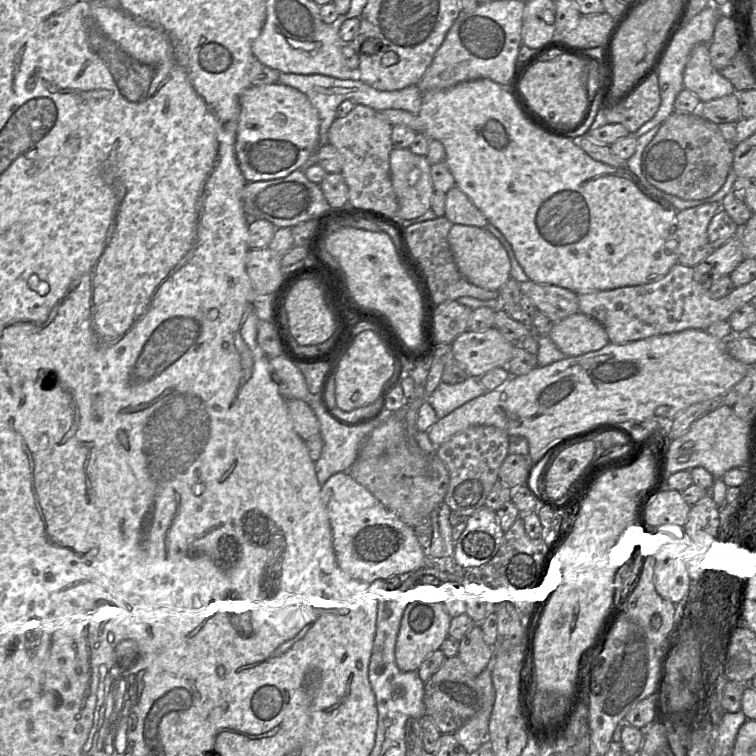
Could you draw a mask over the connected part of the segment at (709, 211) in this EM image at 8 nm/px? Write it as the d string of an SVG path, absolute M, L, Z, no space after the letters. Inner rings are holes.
M712 202L677 212L674 236L677 239L678 263L694 267L714 250L707 230L712 217L720 209L721 202Z

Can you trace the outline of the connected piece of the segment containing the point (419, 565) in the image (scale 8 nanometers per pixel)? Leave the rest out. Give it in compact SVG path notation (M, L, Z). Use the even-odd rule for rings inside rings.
M349 472L332 475L321 490L333 532L336 562L351 578L368 583L393 576L434 576L445 582L463 581L467 584L481 581L481 568L463 567L453 557L428 557L414 528L389 511Z

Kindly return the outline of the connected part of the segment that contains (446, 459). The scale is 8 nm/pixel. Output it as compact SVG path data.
M470 426L453 435L437 448L437 455L448 468L450 482L444 503L452 512L468 518L484 507L486 498L499 478L500 467L508 455L509 435L494 426Z

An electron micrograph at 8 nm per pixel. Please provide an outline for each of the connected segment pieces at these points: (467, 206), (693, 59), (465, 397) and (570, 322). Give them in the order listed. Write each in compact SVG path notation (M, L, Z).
M456 186L445 194L445 215L452 224L485 228L487 219L472 201Z
M698 44L692 49L684 69L683 85L702 103L735 93L731 82L712 66L709 44Z
M468 377L457 384L440 382L427 402L435 410L438 419L450 414L465 403L487 393L479 378Z
M581 312L552 323L547 335L566 357L597 351L610 343L603 325Z

